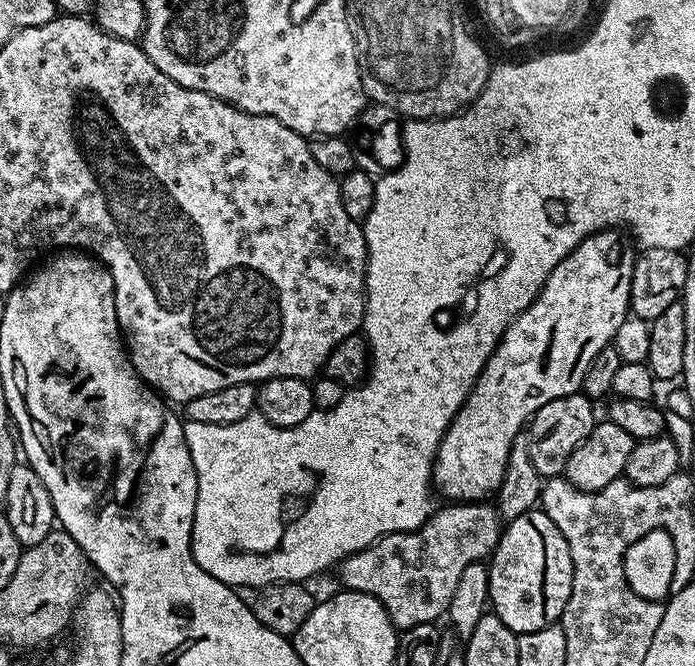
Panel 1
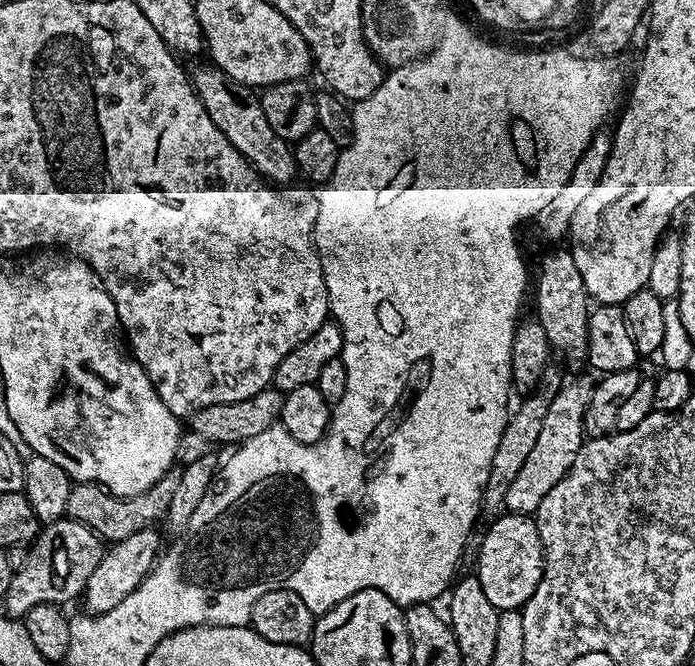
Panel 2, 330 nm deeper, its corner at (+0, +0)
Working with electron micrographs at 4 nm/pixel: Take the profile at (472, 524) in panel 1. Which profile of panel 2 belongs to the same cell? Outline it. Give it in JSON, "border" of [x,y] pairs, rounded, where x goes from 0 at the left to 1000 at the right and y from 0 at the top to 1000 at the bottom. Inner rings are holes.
{"border":[[[823,571],[819,577],[817,572],[807,575],[803,592],[791,604],[791,616],[786,616],[780,646],[774,650],[765,680],[757,688],[757,700],[751,700],[751,706],[745,706],[745,718],[740,718],[734,736],[728,736],[725,763],[732,770],[771,770],[780,748],[786,748],[786,742],[791,742],[791,736],[797,736],[797,730],[803,730],[803,724],[809,724],[809,718],[820,706],[832,676],[843,659],[840,623],[843,610],[849,610],[853,581],[853,572],[846,571]]]}

